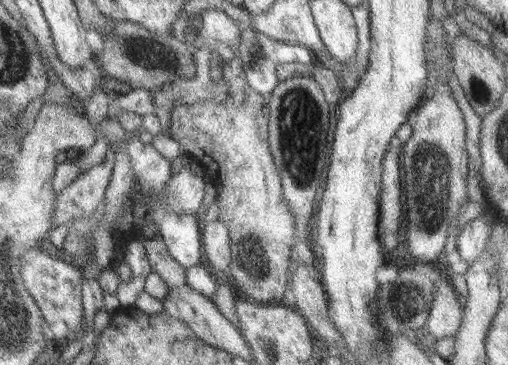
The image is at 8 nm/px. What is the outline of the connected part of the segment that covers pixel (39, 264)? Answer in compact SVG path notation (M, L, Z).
M40 248L28 249L18 259L26 288L38 303L52 337L55 340L67 338L70 332L84 330L81 286L85 272L81 271L80 266L63 254L53 258L49 252L44 252Z

